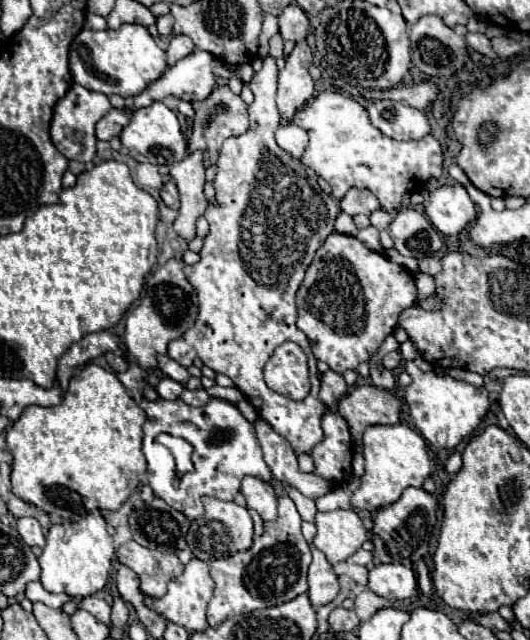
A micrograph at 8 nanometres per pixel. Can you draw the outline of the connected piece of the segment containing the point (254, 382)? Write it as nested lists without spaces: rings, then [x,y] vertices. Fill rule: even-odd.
[[[272,56],[264,58],[262,70],[250,82],[250,88],[254,92],[254,102],[248,106],[250,128],[246,134],[226,140],[216,164],[218,166],[218,174],[214,178],[216,204],[208,204],[204,212],[204,218],[210,222],[210,234],[204,238],[204,248],[200,250],[200,262],[194,266],[184,266],[184,274],[188,282],[198,292],[200,310],[198,310],[196,324],[188,328],[178,340],[172,340],[168,344],[170,358],[156,356],[156,360],[158,360],[158,370],[164,376],[180,384],[186,384],[190,378],[186,368],[192,366],[196,358],[200,358],[202,364],[212,368],[216,374],[226,374],[236,384],[236,388],[244,392],[244,396],[252,402],[258,416],[264,418],[280,436],[284,436],[296,454],[302,454],[302,452],[310,454],[312,448],[324,438],[324,432],[320,428],[324,408],[322,408],[322,402],[318,400],[320,372],[316,370],[316,358],[310,352],[310,344],[306,336],[302,336],[302,332],[298,332],[296,328],[298,314],[296,314],[294,296],[304,280],[304,272],[310,260],[314,258],[314,252],[324,244],[328,234],[334,232],[334,220],[336,220],[336,214],[340,212],[340,206],[338,206],[338,200],[322,192],[322,188],[316,182],[318,178],[316,172],[306,168],[300,160],[292,158],[288,152],[284,152],[274,140],[274,132],[280,124],[280,112],[276,106],[276,76],[278,76],[278,68],[274,58]],[[288,340],[302,346],[302,350],[308,356],[312,390],[300,402],[286,398],[282,394],[274,394],[274,390],[270,390],[262,378],[262,368],[266,360],[272,356],[274,348]]]

